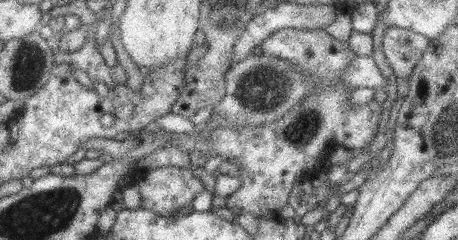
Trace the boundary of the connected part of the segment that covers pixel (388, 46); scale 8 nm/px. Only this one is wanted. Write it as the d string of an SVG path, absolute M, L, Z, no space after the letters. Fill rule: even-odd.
M391 26L383 38L383 54L396 78L408 78L429 47L430 40L423 34Z

